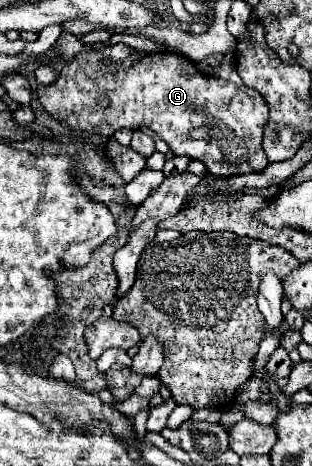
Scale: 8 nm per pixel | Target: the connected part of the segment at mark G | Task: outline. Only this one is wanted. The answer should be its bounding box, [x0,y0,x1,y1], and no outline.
[36,43,268,175]

